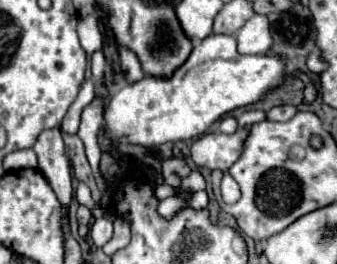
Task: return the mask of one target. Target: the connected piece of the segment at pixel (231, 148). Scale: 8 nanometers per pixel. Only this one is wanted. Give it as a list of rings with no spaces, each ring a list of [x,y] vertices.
[[[246,111],[238,117],[238,129],[234,135],[210,133],[210,135],[200,137],[198,141],[194,141],[190,149],[192,161],[198,167],[228,171],[236,163],[236,159],[242,155],[244,139],[248,137],[248,131],[252,129],[252,125],[264,119],[266,119],[264,111]]]

